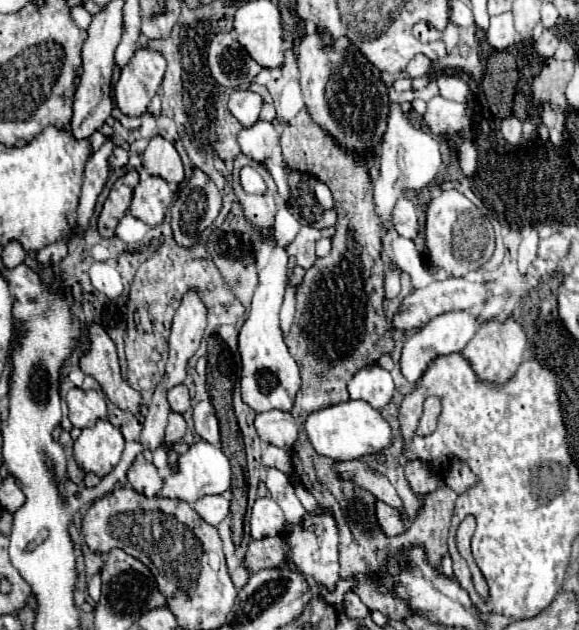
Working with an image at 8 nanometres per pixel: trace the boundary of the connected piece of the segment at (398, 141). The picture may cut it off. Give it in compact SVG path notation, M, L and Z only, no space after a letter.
M390 103L390 113L388 113L388 127L386 133L382 137L382 157L380 157L380 179L374 183L374 203L376 203L376 211L384 221L384 237L382 237L382 259L384 263L392 261L392 247L390 243L398 237L394 229L390 229L390 213L396 205L396 195L402 195L406 189L422 189L426 187L440 171L442 167L442 159L440 159L440 149L438 149L438 141L432 133L422 133L418 129L412 127L412 123L408 121L406 113L402 111L400 103Z

